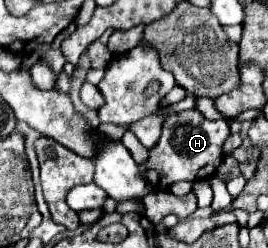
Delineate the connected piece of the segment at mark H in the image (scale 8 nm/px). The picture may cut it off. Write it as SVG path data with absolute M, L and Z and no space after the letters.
M195 111L169 115L167 121L163 123L161 139L157 141L155 147L149 149L149 159L143 165L139 165L139 171L155 189L167 189L171 187L171 183L177 181L209 179L215 173L215 161L219 167L223 159L223 143L227 137L229 137L227 119L209 121Z

